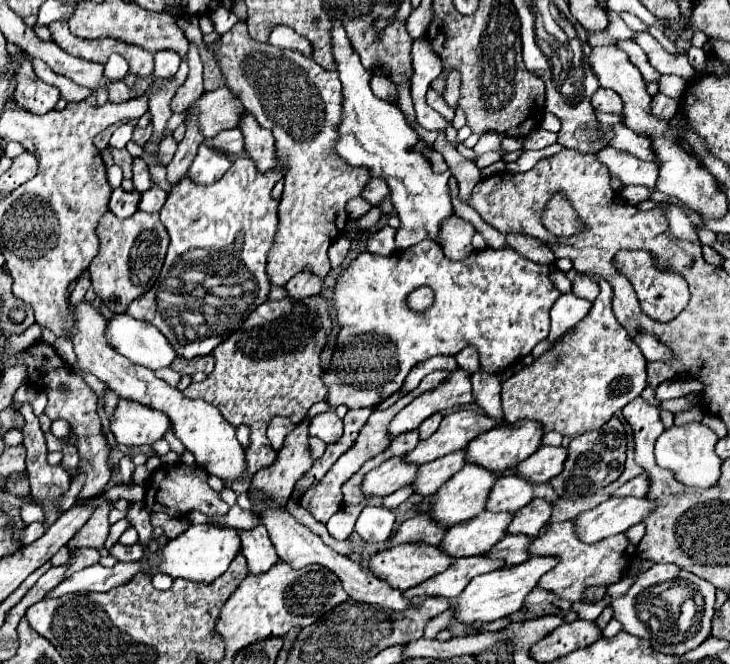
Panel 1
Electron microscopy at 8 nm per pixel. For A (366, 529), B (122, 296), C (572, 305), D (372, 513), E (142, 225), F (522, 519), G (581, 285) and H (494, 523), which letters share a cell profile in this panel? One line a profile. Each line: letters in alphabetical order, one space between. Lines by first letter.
A D
B E
C
F
G
H

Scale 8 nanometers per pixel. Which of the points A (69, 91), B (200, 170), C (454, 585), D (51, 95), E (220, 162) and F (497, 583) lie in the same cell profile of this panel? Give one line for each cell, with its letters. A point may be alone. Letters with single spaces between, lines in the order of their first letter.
A
B E
C
D
F

